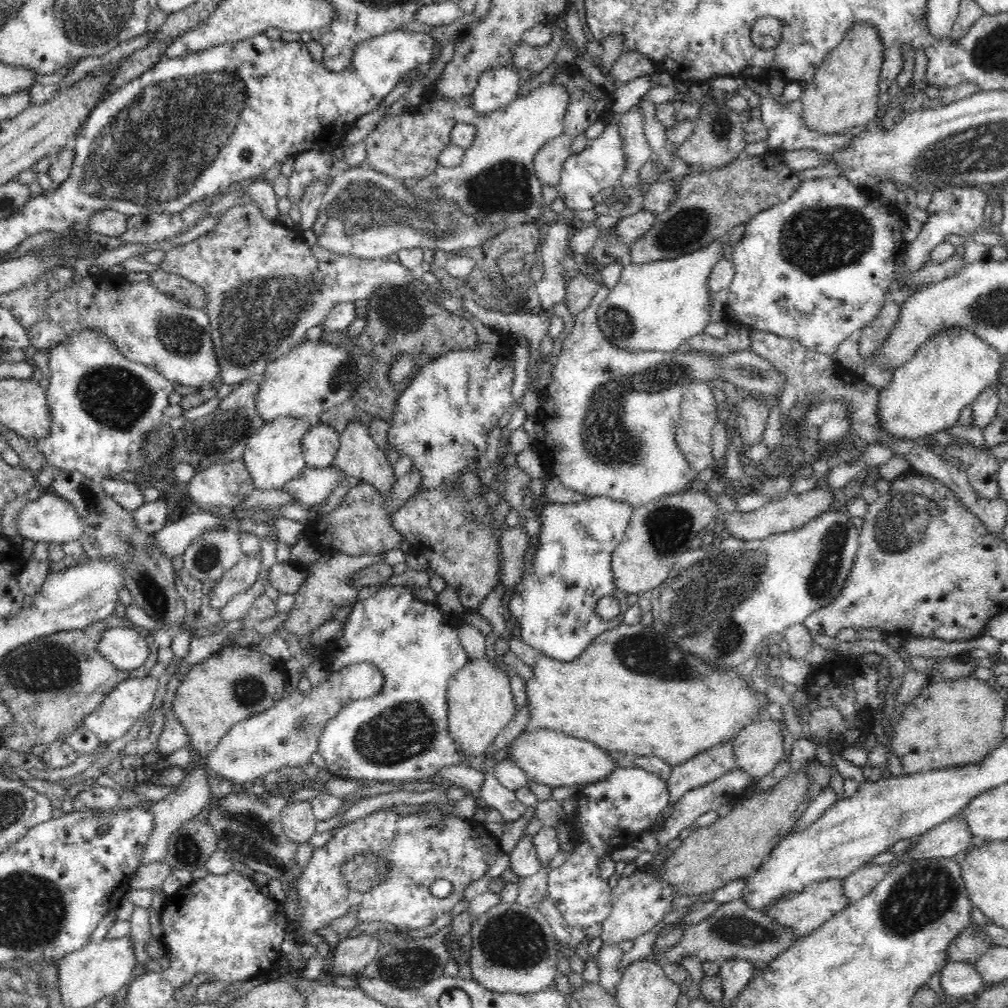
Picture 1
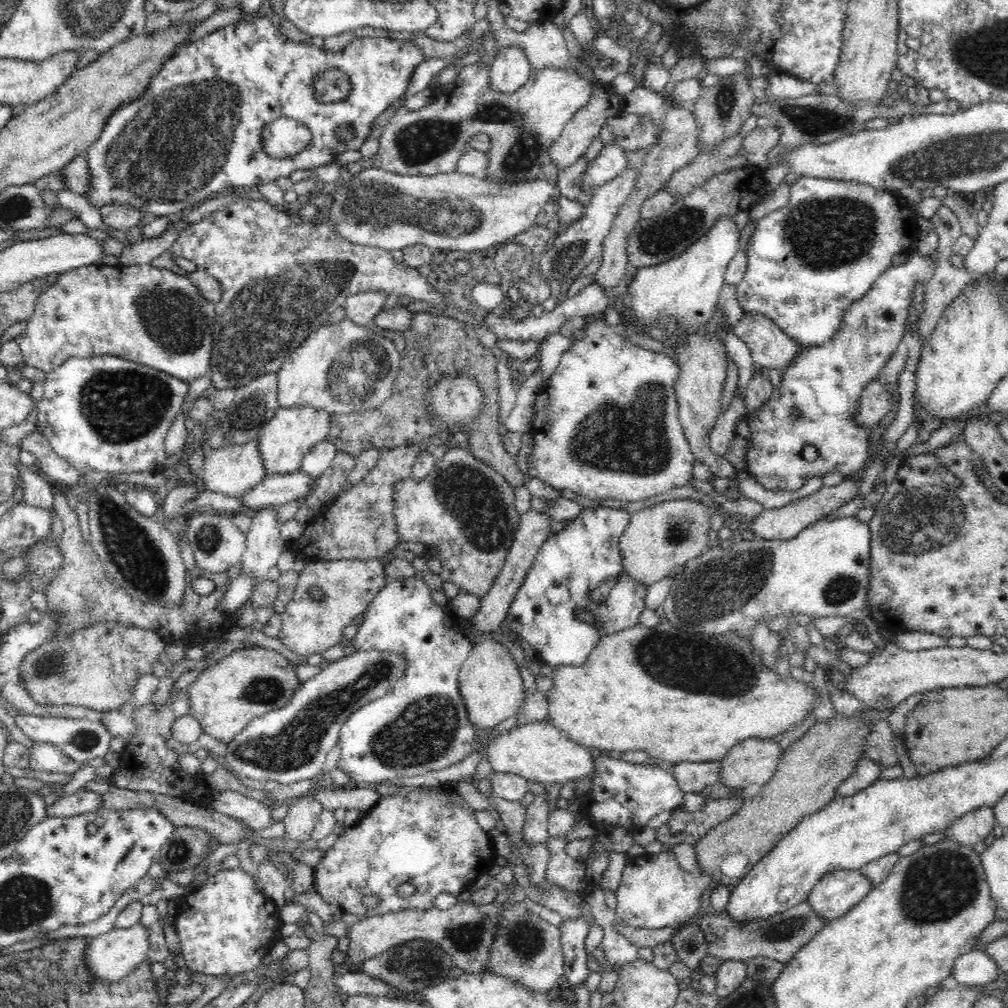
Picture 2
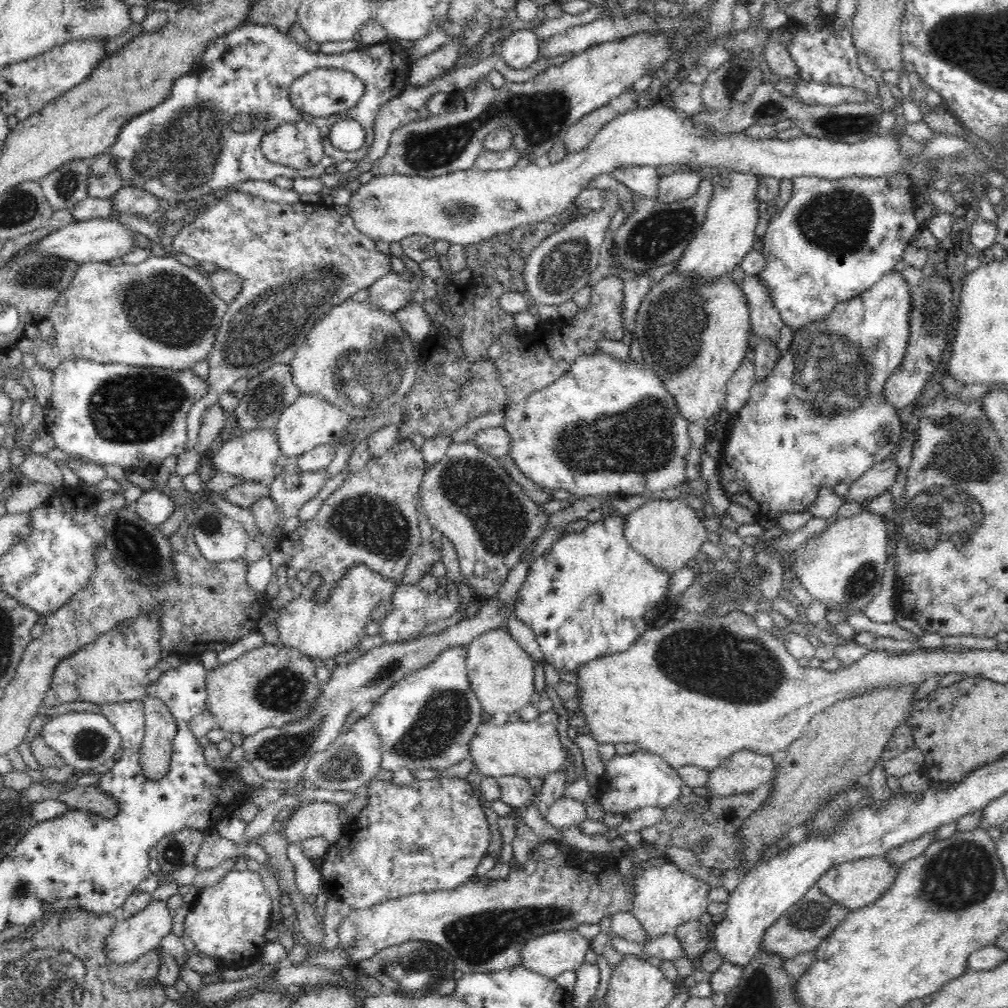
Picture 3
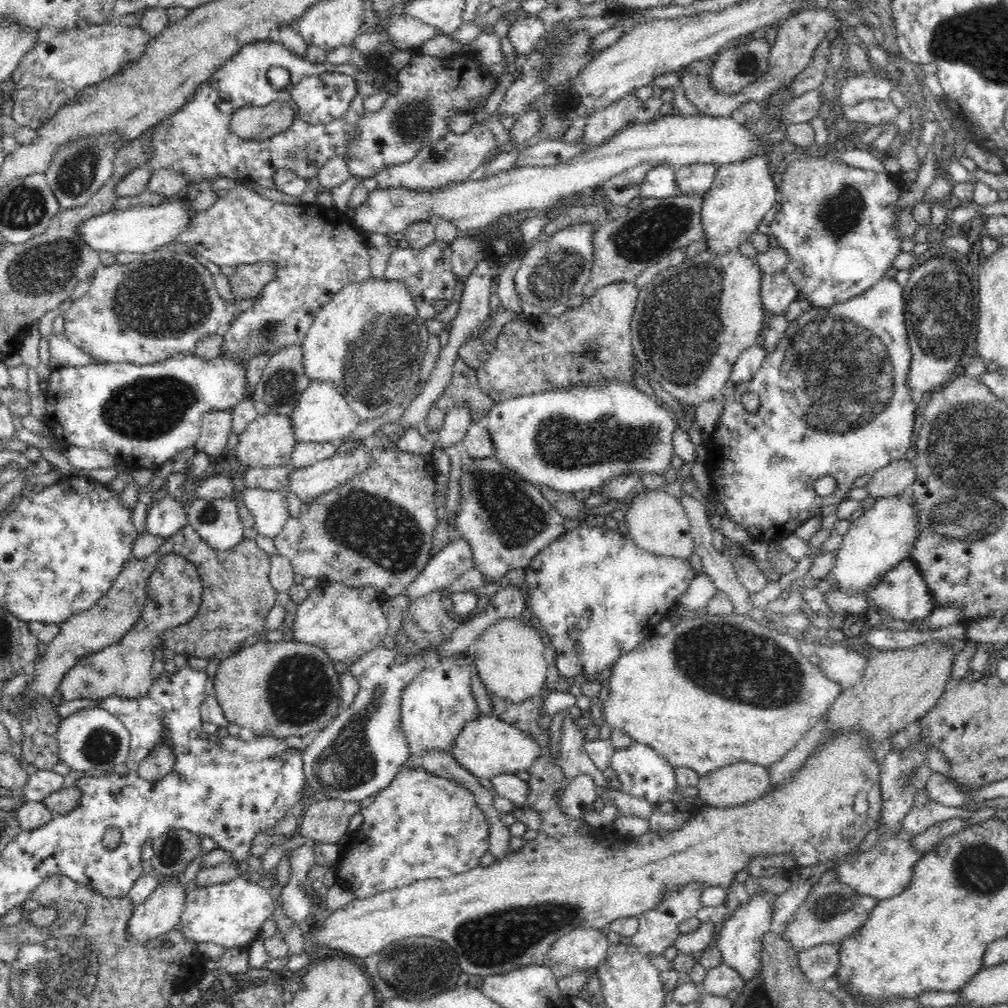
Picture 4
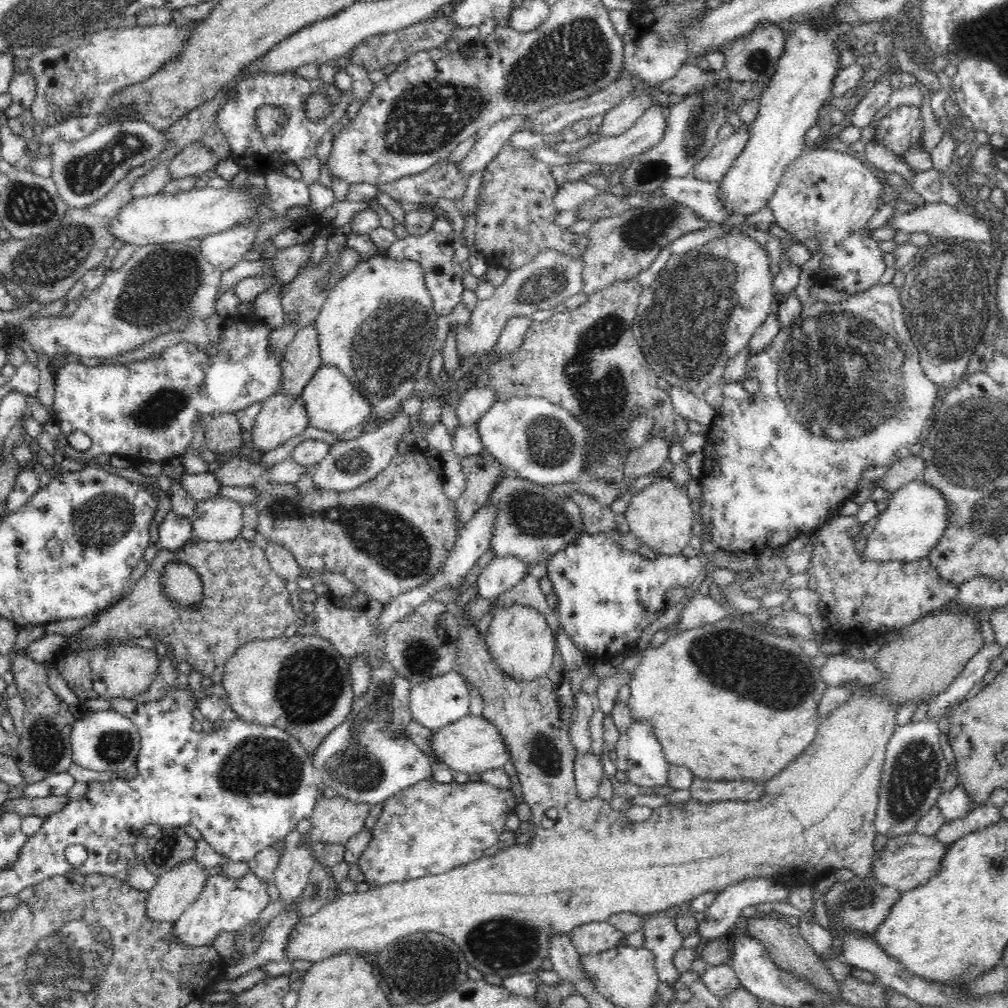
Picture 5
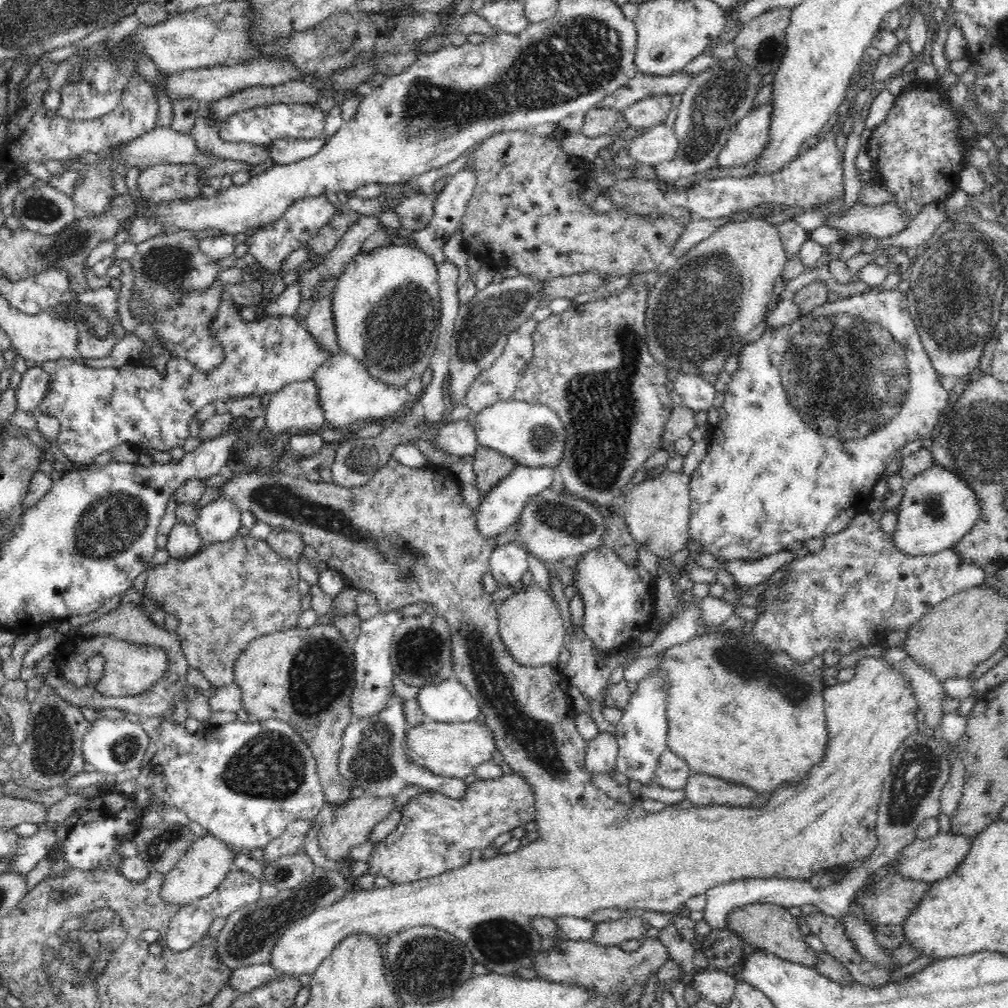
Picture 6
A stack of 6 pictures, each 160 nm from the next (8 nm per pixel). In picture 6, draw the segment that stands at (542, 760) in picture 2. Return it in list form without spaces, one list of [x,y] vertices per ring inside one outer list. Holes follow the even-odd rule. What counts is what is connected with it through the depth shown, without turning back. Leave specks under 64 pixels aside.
[[[429,721],[407,732],[406,745],[412,763],[424,766],[434,774],[452,778],[466,778],[483,762],[492,760],[497,750],[494,738],[485,724],[478,722],[435,722]]]

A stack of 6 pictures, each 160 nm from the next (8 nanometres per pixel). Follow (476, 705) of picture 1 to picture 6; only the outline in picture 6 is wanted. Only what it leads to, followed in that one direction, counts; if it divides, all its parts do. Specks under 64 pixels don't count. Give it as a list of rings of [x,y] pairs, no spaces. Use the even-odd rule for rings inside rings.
[[[537,583],[530,588],[515,591],[498,609],[498,628],[502,642],[514,661],[524,667],[556,664],[564,646],[565,629],[562,617],[552,597]]]

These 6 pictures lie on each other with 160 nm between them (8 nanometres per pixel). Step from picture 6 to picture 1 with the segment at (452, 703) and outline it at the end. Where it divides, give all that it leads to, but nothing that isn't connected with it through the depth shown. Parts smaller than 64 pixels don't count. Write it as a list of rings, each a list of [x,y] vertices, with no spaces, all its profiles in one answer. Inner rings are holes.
[[[385,586],[380,587],[380,590],[375,592],[372,596],[362,601],[356,601],[352,606],[352,610],[348,616],[348,620],[344,620],[342,623],[342,636],[336,638],[333,641],[327,643],[321,648],[321,655],[319,657],[324,669],[327,670],[330,675],[334,675],[336,672],[343,670],[347,665],[357,664],[360,662],[366,662],[373,664],[374,667],[382,671],[384,675],[384,688],[382,688],[382,694],[376,694],[372,698],[366,698],[366,700],[356,700],[356,702],[348,702],[344,705],[342,710],[336,714],[334,720],[330,720],[326,726],[324,726],[324,732],[320,734],[318,739],[317,754],[328,771],[330,771],[336,778],[353,779],[358,780],[375,780],[379,782],[415,782],[421,781],[423,778],[439,773],[440,769],[447,766],[460,765],[463,762],[463,754],[457,747],[457,744],[452,740],[452,735],[448,733],[448,682],[450,678],[460,671],[469,661],[468,654],[464,651],[461,642],[459,641],[459,634],[457,631],[457,616],[454,614],[445,613],[441,611],[439,607],[434,603],[428,603],[417,599],[412,591],[412,586]]]

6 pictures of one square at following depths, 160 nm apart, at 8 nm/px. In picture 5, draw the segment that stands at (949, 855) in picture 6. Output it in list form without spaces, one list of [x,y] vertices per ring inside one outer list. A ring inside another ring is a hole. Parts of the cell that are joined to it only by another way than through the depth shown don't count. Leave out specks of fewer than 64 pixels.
[[[916,832],[890,837],[882,850],[875,852],[876,858],[873,858],[871,879],[882,886],[900,890],[902,893],[915,889],[939,873],[948,847],[948,844],[942,844],[933,836]]]

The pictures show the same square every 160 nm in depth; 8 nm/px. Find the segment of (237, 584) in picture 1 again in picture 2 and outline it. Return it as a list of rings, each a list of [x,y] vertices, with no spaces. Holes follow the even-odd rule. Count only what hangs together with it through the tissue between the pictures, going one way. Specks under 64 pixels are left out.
[[[270,506],[262,509],[251,520],[250,530],[246,532],[247,547],[241,556],[241,573],[261,583],[267,579],[268,570],[276,566],[276,562],[284,556],[287,544],[281,537],[281,525],[276,521],[279,506]]]

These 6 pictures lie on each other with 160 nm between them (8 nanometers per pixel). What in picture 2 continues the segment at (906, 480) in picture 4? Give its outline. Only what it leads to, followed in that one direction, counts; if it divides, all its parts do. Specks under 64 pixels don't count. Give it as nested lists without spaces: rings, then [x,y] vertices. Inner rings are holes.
[[[859,480],[844,481],[836,486],[823,486],[817,493],[808,495],[803,499],[791,502],[790,504],[775,509],[764,509],[757,517],[752,518],[747,526],[755,535],[762,539],[791,539],[794,538],[804,528],[813,522],[820,520],[834,512],[834,510],[844,506],[853,496],[858,494]]]

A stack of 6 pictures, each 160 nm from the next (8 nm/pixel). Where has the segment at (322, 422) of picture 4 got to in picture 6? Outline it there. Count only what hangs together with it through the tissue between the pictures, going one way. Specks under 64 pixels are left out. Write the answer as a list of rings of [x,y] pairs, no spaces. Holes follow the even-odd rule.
[[[341,351],[320,366],[312,379],[318,387],[318,398],[326,422],[338,430],[366,418],[392,418],[401,414],[416,400],[415,396],[406,391],[405,386],[396,388],[372,378],[359,360]]]

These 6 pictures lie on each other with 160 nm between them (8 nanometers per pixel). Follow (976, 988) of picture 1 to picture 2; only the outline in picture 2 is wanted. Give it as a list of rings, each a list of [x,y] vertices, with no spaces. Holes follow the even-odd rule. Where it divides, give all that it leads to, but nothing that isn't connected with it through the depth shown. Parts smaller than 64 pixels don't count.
[[[972,950],[956,958],[952,976],[958,984],[965,986],[984,986],[1000,976],[996,962],[984,950]]]

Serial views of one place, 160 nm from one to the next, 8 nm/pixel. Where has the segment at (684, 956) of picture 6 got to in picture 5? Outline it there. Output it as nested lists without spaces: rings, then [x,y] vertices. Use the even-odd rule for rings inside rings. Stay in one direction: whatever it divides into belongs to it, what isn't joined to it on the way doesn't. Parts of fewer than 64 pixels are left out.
[[[691,901],[683,902],[662,912],[647,914],[641,922],[643,947],[653,952],[659,981],[666,982],[666,985],[680,985],[681,974],[676,970],[672,960],[676,952],[683,947],[684,936],[677,930],[676,920],[686,912],[690,914],[690,904]]]

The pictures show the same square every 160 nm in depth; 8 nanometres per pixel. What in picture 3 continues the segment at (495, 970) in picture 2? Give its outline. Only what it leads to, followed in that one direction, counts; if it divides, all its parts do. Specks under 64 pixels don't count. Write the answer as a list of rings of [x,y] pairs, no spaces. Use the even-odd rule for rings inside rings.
[[[560,930],[544,934],[526,942],[520,953],[519,965],[555,979],[568,970],[576,970],[584,962],[590,947],[590,941],[577,931]]]

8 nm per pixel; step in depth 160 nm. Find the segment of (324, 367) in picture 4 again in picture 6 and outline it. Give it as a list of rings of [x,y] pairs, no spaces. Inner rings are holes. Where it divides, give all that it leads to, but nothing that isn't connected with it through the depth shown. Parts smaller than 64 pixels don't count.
[[[392,244],[358,254],[346,265],[331,296],[339,350],[359,360],[372,378],[388,386],[404,388],[412,378],[427,378],[441,318],[437,268],[432,258],[409,246]]]

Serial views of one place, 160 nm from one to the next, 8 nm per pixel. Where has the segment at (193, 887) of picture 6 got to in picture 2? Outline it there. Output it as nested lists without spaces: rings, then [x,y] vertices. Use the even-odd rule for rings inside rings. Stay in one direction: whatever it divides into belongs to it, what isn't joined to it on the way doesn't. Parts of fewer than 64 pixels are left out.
[[[139,922],[128,929],[110,930],[107,934],[94,937],[92,942],[87,944],[84,951],[83,963],[93,974],[95,980],[103,982],[120,982],[122,978],[130,975],[133,970],[142,967],[147,960],[148,947],[150,946],[150,935],[148,929]]]

